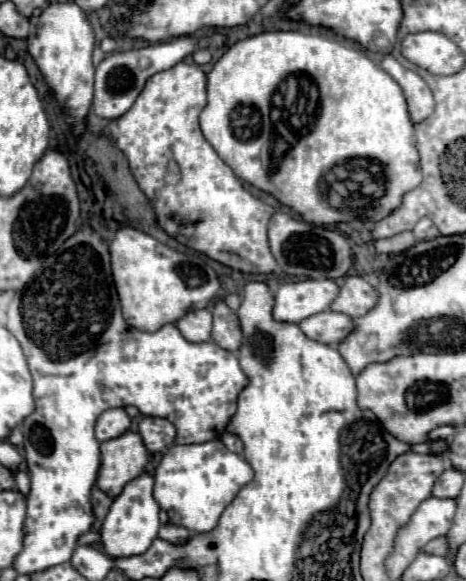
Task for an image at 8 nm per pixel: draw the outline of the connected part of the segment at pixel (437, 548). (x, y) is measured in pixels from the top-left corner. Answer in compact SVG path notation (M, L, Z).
M443 537L433 539L431 543L427 543L425 549L423 549L423 553L427 553L427 555L441 555L443 557L447 553L447 545L443 543Z

